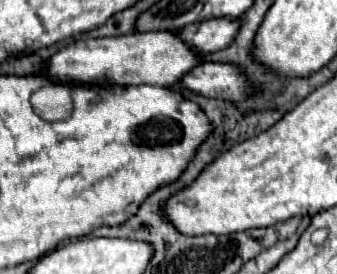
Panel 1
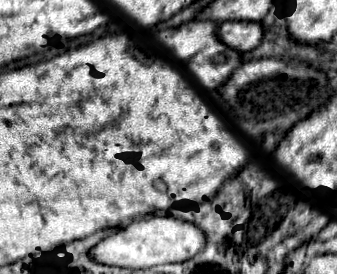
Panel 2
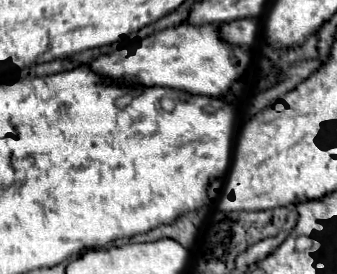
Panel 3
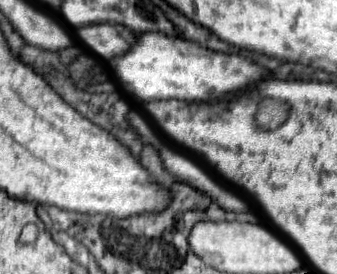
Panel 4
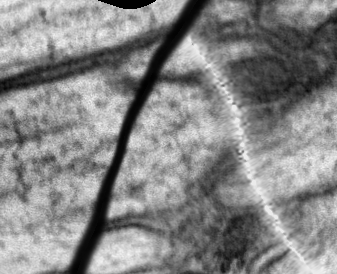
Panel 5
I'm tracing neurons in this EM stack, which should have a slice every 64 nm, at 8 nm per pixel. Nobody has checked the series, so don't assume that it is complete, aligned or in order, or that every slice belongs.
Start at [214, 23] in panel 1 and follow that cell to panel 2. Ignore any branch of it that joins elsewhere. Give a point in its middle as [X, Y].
[243, 37]

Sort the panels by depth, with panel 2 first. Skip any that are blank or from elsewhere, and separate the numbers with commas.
2, 5, 3, 4, 1

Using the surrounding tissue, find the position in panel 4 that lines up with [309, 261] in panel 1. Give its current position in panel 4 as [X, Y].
[35, 253]

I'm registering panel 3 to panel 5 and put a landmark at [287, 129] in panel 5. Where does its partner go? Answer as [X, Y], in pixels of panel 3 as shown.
[276, 127]

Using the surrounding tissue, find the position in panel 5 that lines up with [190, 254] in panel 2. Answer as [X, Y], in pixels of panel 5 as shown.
[168, 263]

